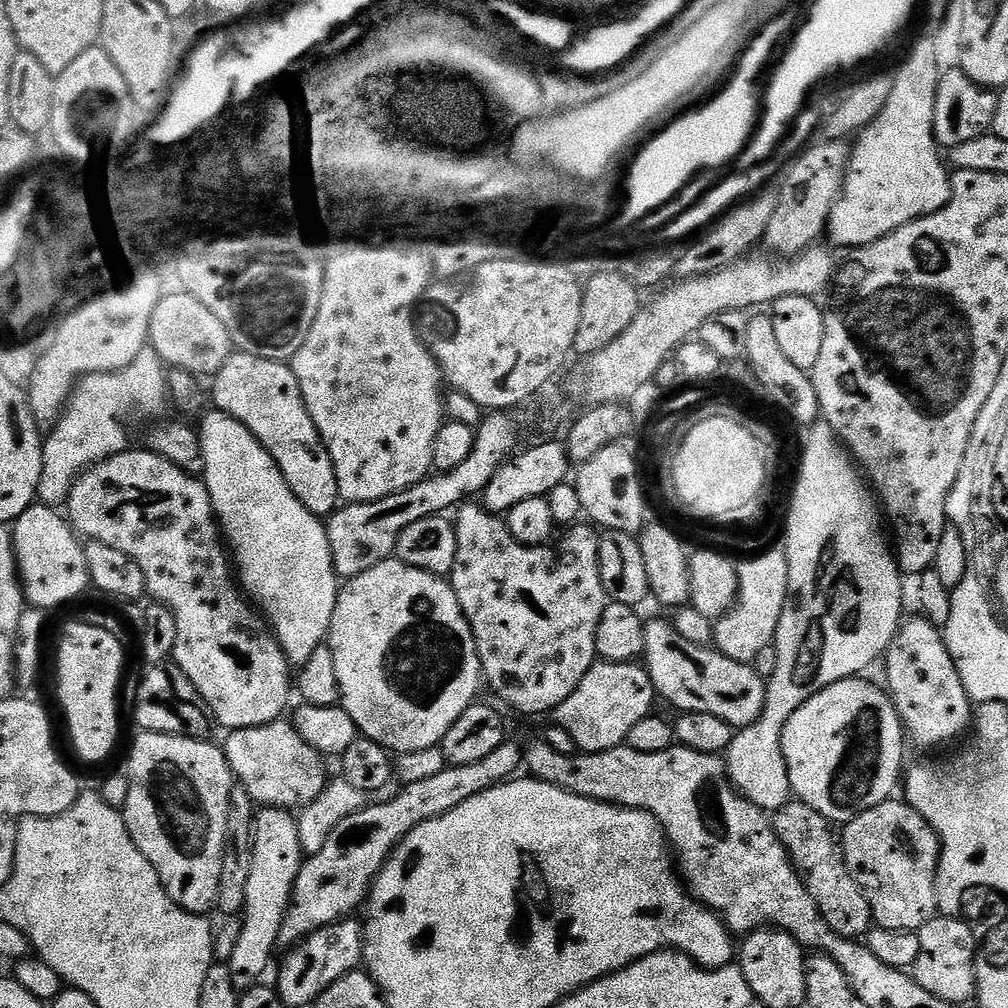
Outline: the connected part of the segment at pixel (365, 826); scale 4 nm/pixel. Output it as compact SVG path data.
M505 742L479 762L445 766L442 774L403 785L393 800L385 804L369 803L360 812L338 822L322 850L307 857L300 865L292 900L288 903L288 913L282 922L280 944L295 946L310 933L337 924L339 920L349 919L355 913L352 911L367 901L368 890L377 874L384 869L389 854L396 849L402 837L414 830L414 826L430 818L438 818L454 810L454 806L462 806L466 798L474 798L474 794L482 794L495 784L505 783L517 775L516 767L521 767L521 764L521 745Z

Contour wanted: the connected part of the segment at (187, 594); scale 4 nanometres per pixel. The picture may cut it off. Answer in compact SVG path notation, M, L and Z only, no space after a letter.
M147 450L119 452L117 456L112 456L109 460L95 464L76 479L76 485L72 487L72 493L69 494L66 501L67 508L67 519L81 537L88 540L97 540L106 546L114 546L114 550L122 550L122 554L126 554L128 559L132 561L135 571L139 575L140 572L144 575L144 584L148 587L149 594L152 595L151 599L155 603L163 604L174 614L178 626L178 638L174 642L171 659L174 661L175 667L180 668L182 674L186 674L186 678L190 678L190 682L194 682L194 690L198 690L198 694L202 694L202 698L206 698L206 706L210 706L213 721L219 727L221 724L224 730L253 728L263 724L273 724L275 720L281 719L285 715L283 712L284 707L288 704L288 695L291 692L293 695L294 692L293 673L292 676L288 673L290 671L288 659L282 650L282 646L273 636L271 628L250 607L249 601L242 595L241 589L230 571L230 560L226 555L226 548L222 543L222 533L218 527L216 513L212 510L212 499L203 479L191 476L189 472L183 472L178 466L174 466L174 462L170 462L166 458Z

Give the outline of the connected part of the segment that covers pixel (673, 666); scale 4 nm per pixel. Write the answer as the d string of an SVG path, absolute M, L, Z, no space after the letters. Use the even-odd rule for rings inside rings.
M648 620L644 626L644 667L657 695L673 704L677 713L714 714L739 730L762 714L766 682L755 667L717 652L713 647L690 642L678 634L671 621Z

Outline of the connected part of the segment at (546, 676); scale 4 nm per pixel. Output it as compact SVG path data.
M465 502L459 505L455 513L454 523L456 525L456 541L458 542L458 554L454 558L454 570L450 577L450 583L458 602L462 606L464 616L472 628L472 637L476 639L476 649L480 659L480 670L483 679L490 687L496 691L496 696L500 700L505 700L516 712L521 712L524 716L540 716L543 712L548 714L555 713L556 707L582 682L582 678L597 663L596 654L596 631L598 622L604 613L604 605L609 603L608 595L604 593L602 586L602 574L598 570L598 542L600 532L591 523L580 522L575 526L569 527L564 536L564 541L557 546L556 552L552 546L541 546L538 548L528 548L524 544L519 544L510 534L507 523L499 515L493 514L487 508L476 502Z

